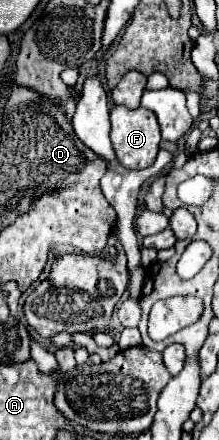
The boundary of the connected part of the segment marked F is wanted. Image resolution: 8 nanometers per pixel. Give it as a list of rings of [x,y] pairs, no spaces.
[[[113,106],[111,108],[111,142],[113,150],[117,154],[117,162],[129,170],[141,170],[147,168],[155,162],[157,148],[161,142],[161,132],[159,132],[159,122],[155,114],[147,108],[125,108],[125,106]]]

